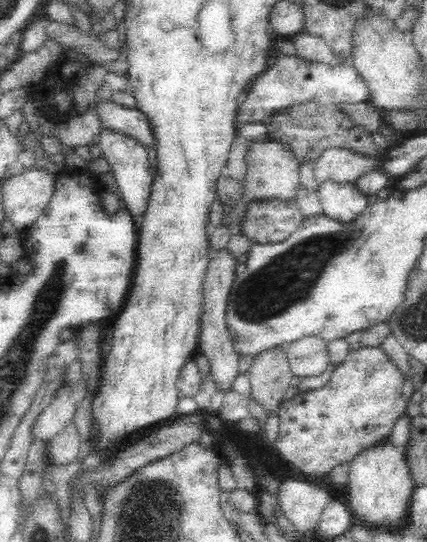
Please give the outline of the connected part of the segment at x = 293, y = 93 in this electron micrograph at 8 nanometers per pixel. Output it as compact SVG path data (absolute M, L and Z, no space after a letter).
M280 54L268 69L256 74L247 90L241 94L234 110L234 126L242 128L247 124L261 123L264 118L272 116L290 104L316 101L325 107L340 102L358 103L369 101L370 89L360 73L349 64L329 62L312 62L295 54Z

